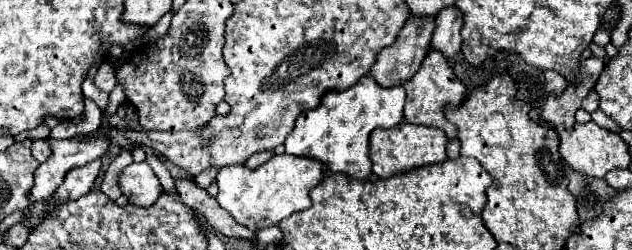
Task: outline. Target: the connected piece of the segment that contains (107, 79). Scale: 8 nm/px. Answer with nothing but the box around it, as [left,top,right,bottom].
[95,61,117,93]

